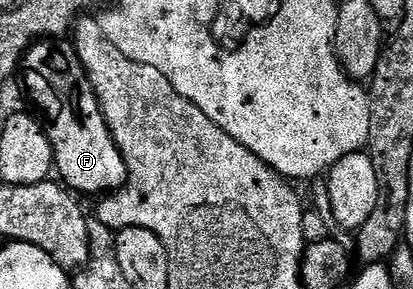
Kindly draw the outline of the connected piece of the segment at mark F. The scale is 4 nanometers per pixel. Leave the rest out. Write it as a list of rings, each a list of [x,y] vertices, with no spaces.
[[[71,42],[33,43],[24,55],[23,75],[24,87],[48,134],[54,171],[57,176],[61,175],[63,186],[81,196],[99,196],[122,187],[128,179],[124,158],[108,131],[88,74],[84,72],[82,61],[78,61],[78,53]]]

